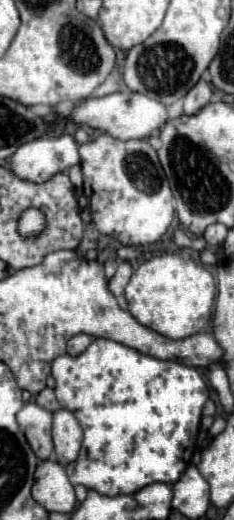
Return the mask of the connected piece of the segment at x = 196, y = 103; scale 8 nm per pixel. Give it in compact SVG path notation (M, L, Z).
M199 79L197 85L185 95L185 113L197 113L203 105L207 105L211 101L211 87L205 79Z

